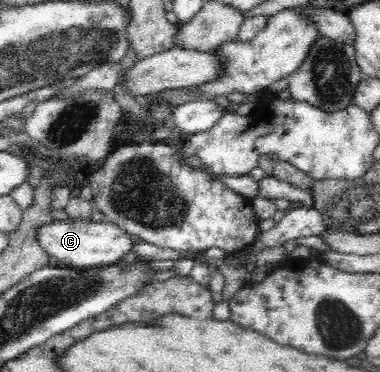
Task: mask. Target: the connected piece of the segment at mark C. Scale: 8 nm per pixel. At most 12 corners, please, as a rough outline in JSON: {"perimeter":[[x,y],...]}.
{"perimeter":[[50,220],[35,229],[66,268],[118,263],[138,240],[116,224]]}

